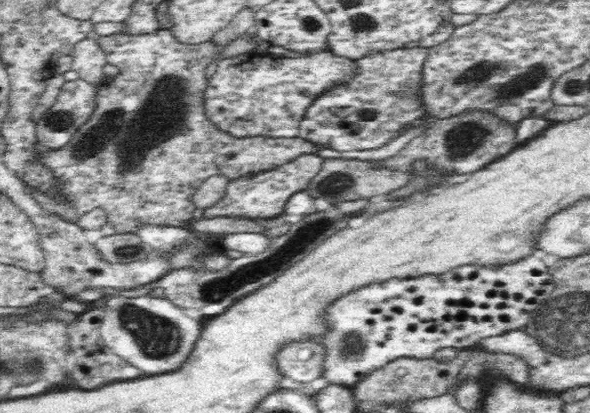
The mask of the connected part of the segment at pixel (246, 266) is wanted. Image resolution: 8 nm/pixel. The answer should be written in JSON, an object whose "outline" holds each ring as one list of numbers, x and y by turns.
{"outline":[[296,191,284,207,284,217,286,219,294,219,292,229,288,229,286,235,280,235,272,241,270,247,266,247,264,251,256,253,256,255,242,255,240,259,230,261,222,271,210,271,210,269,198,269,198,267,182,267,176,269,168,275,164,275,162,279,150,283,150,285,140,285,134,289,120,289,114,295,104,295,102,299,88,303,88,309,104,309,106,301,110,297,144,297,146,293,150,293,152,289,160,287,164,291,164,295,174,303,180,305,182,309,198,309,202,315,222,315,228,307,232,307,234,303,238,303,240,299,244,299,246,295,252,295,254,291,258,291,260,287,266,287,268,283,276,281,286,269,294,267,298,261,302,261,304,257,308,257,310,251,314,251,318,245,322,245,326,239,338,235,342,229,348,229,350,219,354,219,352,213,344,213,340,211,340,205,334,203,330,209,320,211,316,209,316,199,308,193,308,191]]}

